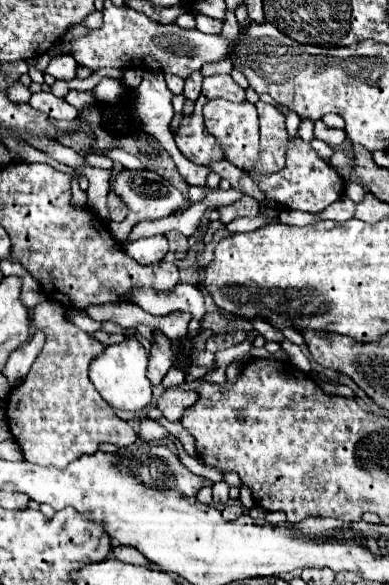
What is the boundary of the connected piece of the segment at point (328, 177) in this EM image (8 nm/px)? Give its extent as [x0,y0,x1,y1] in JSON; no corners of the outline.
[253,137,345,213]

